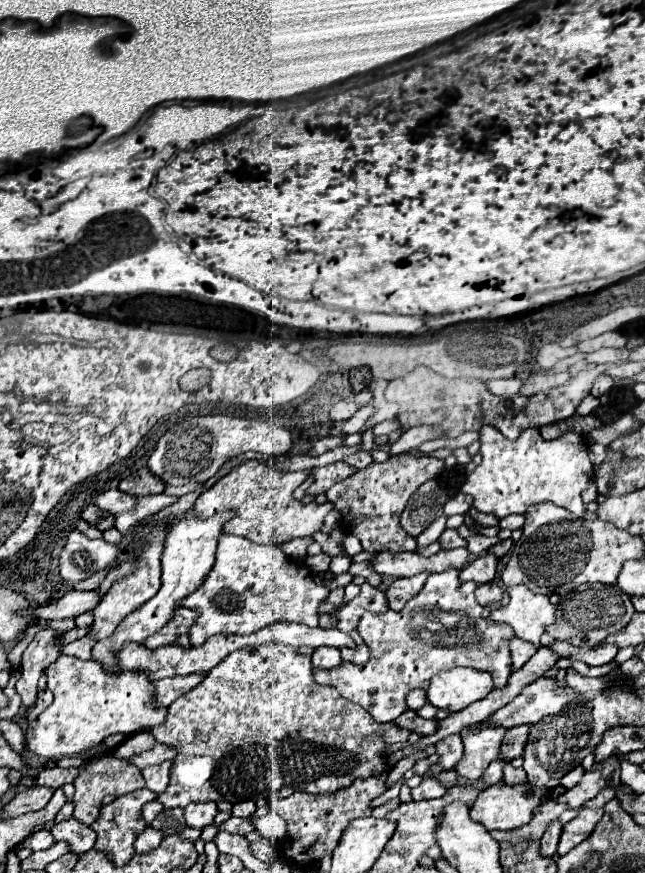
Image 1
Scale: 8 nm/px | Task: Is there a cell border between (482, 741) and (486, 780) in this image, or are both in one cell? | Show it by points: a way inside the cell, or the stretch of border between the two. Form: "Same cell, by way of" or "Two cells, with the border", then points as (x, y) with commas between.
Two cells, with the border (479, 781), (486, 768), (490, 765), (490, 762), (500, 757)

